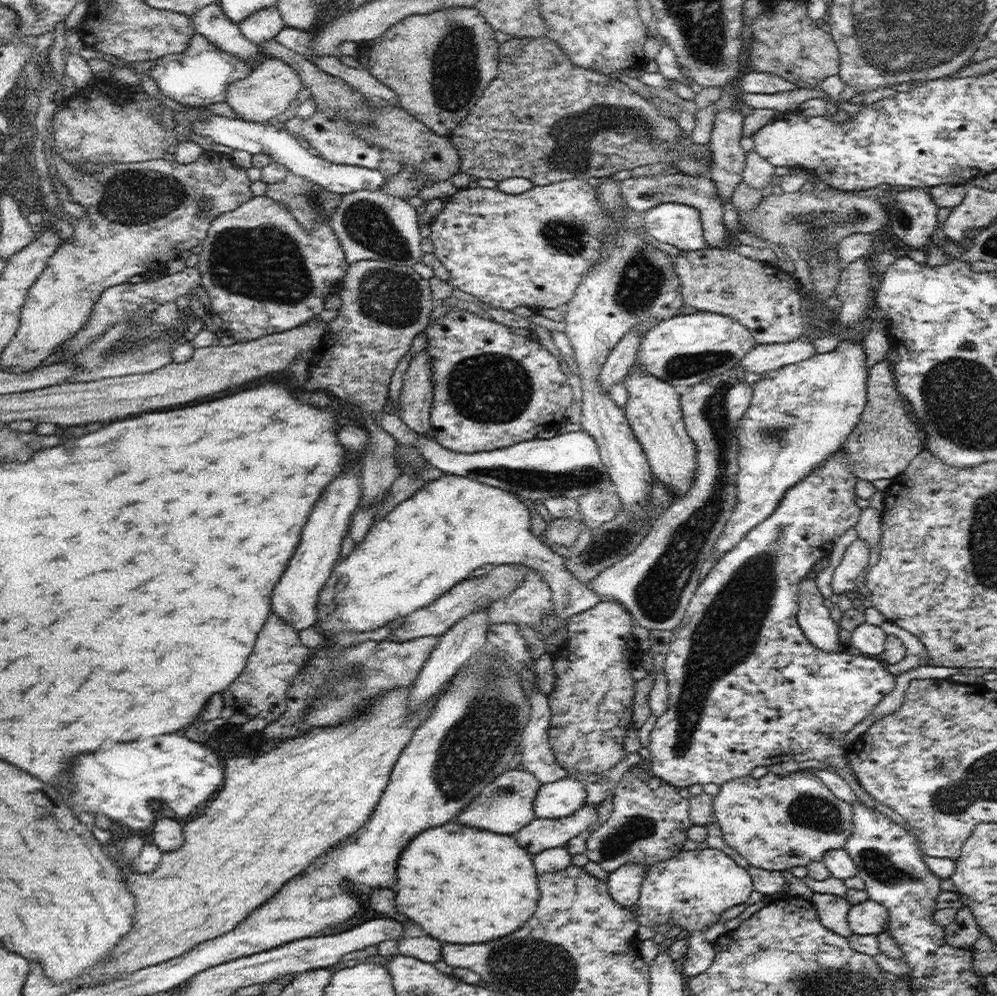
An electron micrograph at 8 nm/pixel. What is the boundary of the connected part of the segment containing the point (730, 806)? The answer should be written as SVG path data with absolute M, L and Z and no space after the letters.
M805 770L789 775L776 775L768 771L759 779L749 774L729 780L721 785L717 796L713 797L713 811L726 844L738 851L750 865L766 870L783 871L794 866L807 867L812 861L821 861L825 852L844 849L846 839L854 830L852 805L839 799L816 773Z

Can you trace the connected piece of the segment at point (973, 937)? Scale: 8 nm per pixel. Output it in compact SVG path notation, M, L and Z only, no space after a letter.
M969 907L958 908L954 922L945 926L944 942L953 948L971 948L980 938L980 925Z

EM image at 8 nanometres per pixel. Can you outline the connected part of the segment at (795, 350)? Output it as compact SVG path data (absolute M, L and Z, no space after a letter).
M811 334L788 342L780 342L776 344L756 344L754 348L741 360L740 364L743 372L750 374L764 374L778 370L787 364L802 362L810 358L815 353L812 343L814 336L819 334Z

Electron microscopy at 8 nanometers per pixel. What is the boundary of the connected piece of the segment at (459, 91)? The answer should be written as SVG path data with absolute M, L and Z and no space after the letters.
M441 8L430 13L406 16L374 40L362 41L356 58L361 68L368 69L368 72L397 94L400 107L428 126L432 132L444 135L468 117L469 110L496 78L500 45L494 39L494 32L475 8Z

